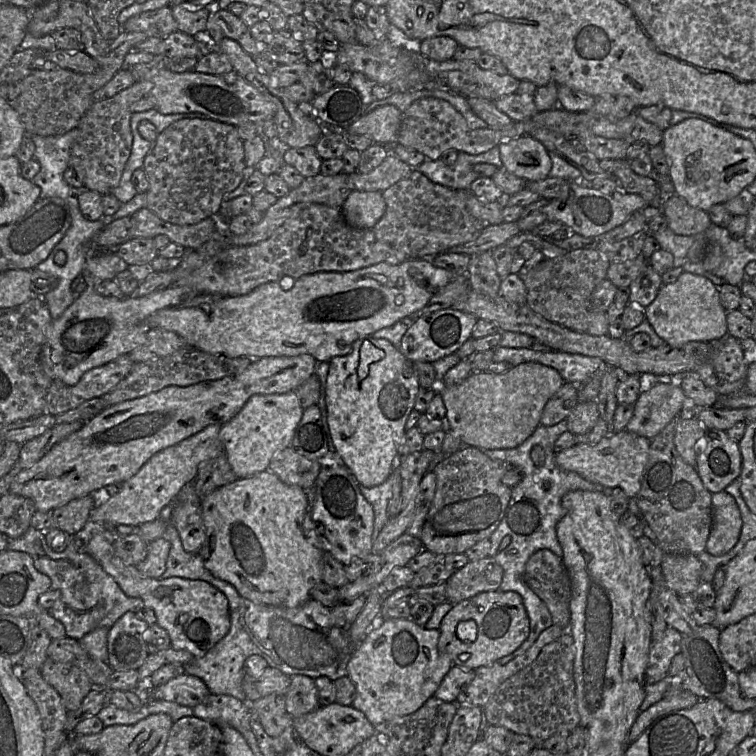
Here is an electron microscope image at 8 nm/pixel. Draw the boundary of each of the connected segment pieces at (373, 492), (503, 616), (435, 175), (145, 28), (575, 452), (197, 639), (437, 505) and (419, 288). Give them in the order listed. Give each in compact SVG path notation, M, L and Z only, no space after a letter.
M396 461L396 466L393 468L390 476L382 484L370 488L359 484L361 493L374 509L372 541L377 539L381 530L389 521L387 506L391 496L393 495L393 485L399 478L400 471Z
M487 591L452 606L441 622L437 648L451 658L454 666L475 670L513 653L529 631L529 619L518 593Z
M499 146L478 155L471 155L458 151L458 158L452 165L447 165L441 159L426 159L418 169L432 182L447 186L456 190L469 190L470 185L479 177L474 171L474 165L478 163L493 164L498 168L503 167Z
M167 5L157 10L144 12L130 17L123 25L122 31L143 32L148 37L164 38L178 31L172 14L172 6Z
M611 431L597 444L576 444L556 453L556 464L564 471L575 472L589 482L608 488L621 488L628 499L637 496L641 489L648 461L651 440L628 431Z
M106 527L102 532L93 533L89 541L84 543L84 551L115 579L127 596L141 598L145 607L154 611L156 624L170 636L171 648L186 650L196 658L203 657L230 630L230 609L226 595L203 580L182 577L156 579L144 575L136 566L126 565L115 555L113 542L117 535L116 527Z
M467 446L440 461L434 469L435 496L420 536L424 548L444 557L448 554L464 553L479 541L489 539L499 526L509 504L512 488L503 484L502 478L513 468L515 467L507 462L491 459L481 449L473 446Z
M406 260L397 265L380 262L353 271L325 271L306 274L298 279L292 278L294 284L288 290L281 287L280 281L268 282L248 294L217 298L209 307L163 308L150 315L146 324L150 329L160 328L175 332L184 339L187 346L230 358L260 359L310 354L318 362L330 361L336 356L349 354L358 339L365 340L374 332L421 310L454 277L449 270L437 267L429 260Z

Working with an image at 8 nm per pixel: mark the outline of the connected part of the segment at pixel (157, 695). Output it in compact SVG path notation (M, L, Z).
M184 673L152 688L149 694L152 700L176 702L193 708L204 702L211 693L203 680Z

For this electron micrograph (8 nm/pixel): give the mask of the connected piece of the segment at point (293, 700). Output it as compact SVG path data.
M306 675L291 676L291 684L286 693L286 710L298 718L320 707L315 680Z

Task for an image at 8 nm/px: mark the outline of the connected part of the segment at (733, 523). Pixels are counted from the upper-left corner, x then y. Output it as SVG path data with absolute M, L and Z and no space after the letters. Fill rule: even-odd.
M725 491L712 495L713 525L706 544L712 555L724 555L738 542L742 518L735 498Z

